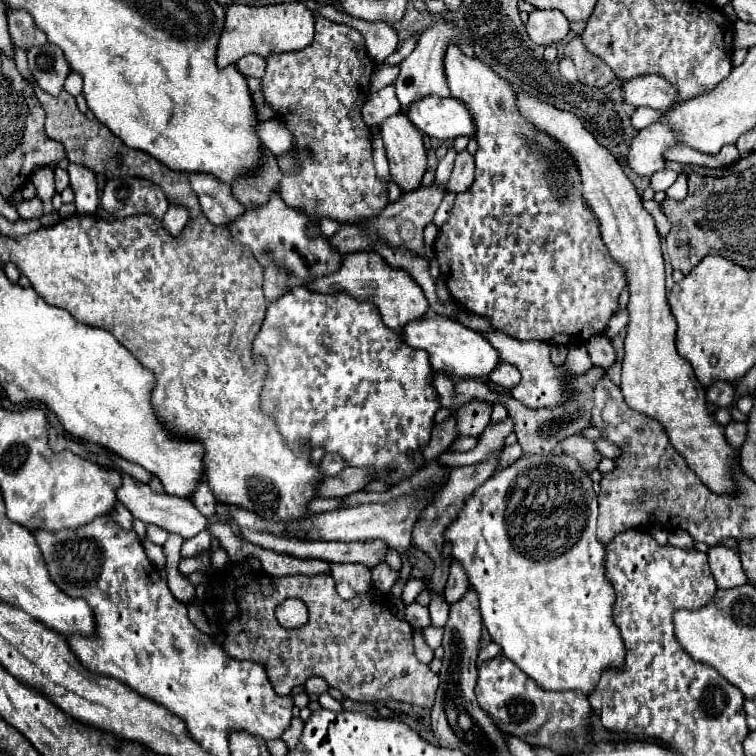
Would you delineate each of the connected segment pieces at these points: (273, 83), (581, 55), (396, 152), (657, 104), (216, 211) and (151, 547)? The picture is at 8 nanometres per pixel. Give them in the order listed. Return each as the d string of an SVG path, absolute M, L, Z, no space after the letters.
M316 15L314 41L306 49L270 55L266 63L268 63L266 75L262 77L264 97L276 111L280 121L294 133L296 141L292 145L292 153L300 163L298 173L282 175L280 181L282 201L292 209L310 215L310 219L330 217L340 223L364 225L368 219L378 217L388 205L388 187L376 175L372 163L370 131L368 125L362 121L362 105L368 97L368 85L370 75L374 71L374 61L368 57L366 41L360 35L360 31L356 31L350 25L334 23L322 15Z
M574 37L566 49L564 55L568 59L574 61L576 65L576 73L578 73L578 81L588 85L588 87L604 87L610 85L614 81L614 71L596 55L592 55L580 37Z
M402 113L388 117L380 129L386 143L392 181L402 193L420 189L426 171L426 145L422 133L410 127L410 121L406 121Z
M642 75L624 83L624 99L634 107L670 109L680 103L678 91L660 75Z
M188 175L192 189L200 201L202 213L212 225L230 225L234 219L238 219L246 209L244 205L232 195L230 185L216 181L216 177L210 175Z
M144 539L144 549L146 549L146 555L150 557L150 561L158 567L158 569L166 569L166 555L164 555L164 549L154 545L150 539Z

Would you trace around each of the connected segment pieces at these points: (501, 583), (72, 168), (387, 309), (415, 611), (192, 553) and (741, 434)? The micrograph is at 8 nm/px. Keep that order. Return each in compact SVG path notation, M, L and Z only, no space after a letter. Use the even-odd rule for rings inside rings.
M546 453L546 455L522 455L522 457L520 457L518 461L514 461L512 465L508 465L508 467L496 471L488 481L484 481L484 485L476 487L474 493L472 493L470 497L466 497L464 507L460 509L460 513L454 517L454 521L452 521L452 523L446 527L446 531L444 531L444 541L448 541L448 543L452 545L452 559L458 561L462 567L466 567L466 575L468 575L470 587L476 591L478 601L480 601L482 623L484 623L484 627L488 629L492 641L496 641L496 643L502 647L502 653L504 653L510 661L514 661L514 663L516 663L516 665L518 665L518 667L520 667L520 669L522 669L522 671L524 671L532 681L536 681L538 687L542 687L542 689L546 689L546 691L582 691L582 693L590 693L590 691L598 685L598 677L602 675L604 669L608 669L608 667L618 667L618 665L624 661L624 645L622 645L622 639L620 639L618 627L614 625L614 619L610 617L610 613L612 613L612 603L614 603L614 589L612 589L612 583L610 583L608 577L606 577L606 569L604 569L604 561L606 561L606 545L596 537L596 519L598 519L598 501L596 501L596 493L594 493L594 489L592 489L590 473L588 473L586 469L582 469L582 465L580 465L574 457L570 457L570 455L564 455L564 453L560 453L560 455Z
M70 163L68 165L68 173L70 173L70 187L74 189L74 205L78 213L96 213L98 209L98 187L96 187L96 175L94 171L90 171L86 165L76 165Z
M358 251L348 253L342 259L340 269L330 275L314 277L306 285L312 293L346 293L362 303L372 303L380 311L380 317L386 327L400 331L408 321L422 317L428 311L428 301L420 289L420 285L402 269L392 271L374 251Z
M412 603L412 605L406 605L406 619L418 627L428 627L430 625L430 613L428 613L428 607L424 605L418 605L418 603Z
M202 531L196 537L184 541L184 545L180 549L180 555L182 557L196 557L196 555L206 553L208 549L210 549L210 533L208 531Z
M734 419L726 425L726 439L730 439L730 443L734 445L734 449L742 447L742 443L746 439L746 431L748 431L746 423L738 423Z

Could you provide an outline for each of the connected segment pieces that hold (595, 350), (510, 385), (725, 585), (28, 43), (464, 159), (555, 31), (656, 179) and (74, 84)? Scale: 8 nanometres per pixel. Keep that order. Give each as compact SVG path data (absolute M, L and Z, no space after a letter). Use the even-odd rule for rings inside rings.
M598 335L598 337L590 339L586 343L586 349L588 349L588 355L590 355L590 359L592 359L592 363L596 367L610 369L614 365L614 361L616 361L614 345L612 345L612 341L606 335Z
M500 363L494 369L494 373L490 373L490 381L504 387L504 389L514 389L520 381L520 373L518 373L518 369L514 369L514 365Z
M710 547L708 549L708 563L712 569L712 575L718 583L718 589L732 589L738 585L744 585L748 581L740 557L734 549L728 547Z
M6 9L8 31L16 47L28 51L30 47L40 47L47 43L47 37L36 27L34 19L24 9Z
M460 151L456 155L456 161L454 161L454 169L452 169L452 175L448 179L448 191L450 193L464 193L470 189L474 181L474 157L468 153L468 151Z
M534 9L528 15L528 21L524 23L524 27L526 27L528 37L536 45L558 43L570 31L570 23L566 21L566 17L562 17L562 13L558 13L558 11L540 11L540 9Z
M666 167L666 169L658 171L658 173L650 179L650 183L652 183L652 187L654 187L656 191L666 191L666 189L676 181L676 177L678 177L678 173Z
M70 73L68 79L66 79L66 85L64 89L70 93L70 95L80 95L82 93L82 77L78 73Z

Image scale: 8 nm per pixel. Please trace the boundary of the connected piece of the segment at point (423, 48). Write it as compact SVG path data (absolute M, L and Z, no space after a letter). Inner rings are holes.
M440 17L438 21L434 21L420 35L420 39L416 43L416 49L406 59L402 59L402 63L400 63L400 75L394 81L396 97L398 97L400 105L402 105L402 109L406 105L410 105L410 101L416 101L418 97L438 95L438 97L446 98L451 96L448 83L446 83L446 73L444 73L444 55L446 55L446 49L450 45L456 45L464 55L472 55L472 49L470 49L468 43L464 43L460 29L452 21L446 21L444 17Z

